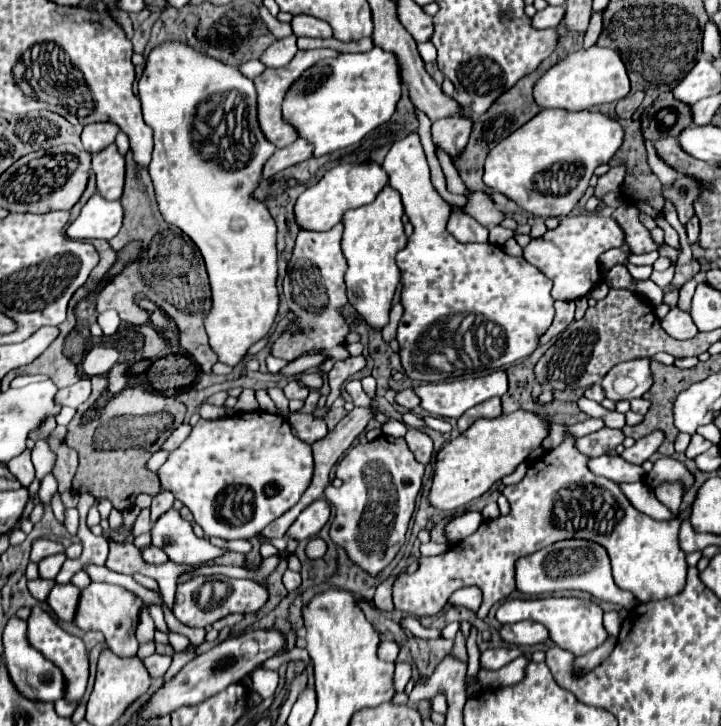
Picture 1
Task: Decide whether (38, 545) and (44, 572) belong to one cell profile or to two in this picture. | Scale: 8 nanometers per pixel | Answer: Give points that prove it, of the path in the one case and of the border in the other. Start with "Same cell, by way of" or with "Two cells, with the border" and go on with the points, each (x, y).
Two cells, with the border (38, 563), (41, 562), (43, 558), (47, 558), (47, 556), (55, 554), (64, 554)

